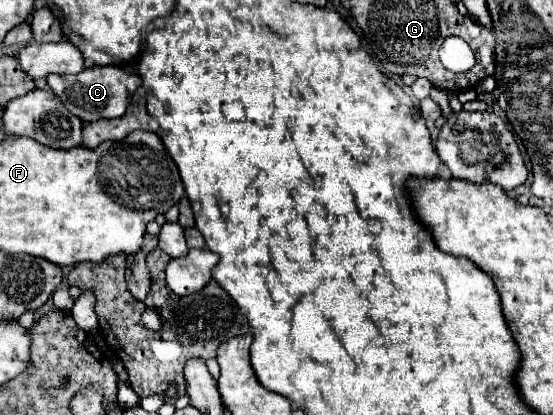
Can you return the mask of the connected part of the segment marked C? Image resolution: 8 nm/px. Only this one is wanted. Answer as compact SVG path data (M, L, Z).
M92 66L76 76L52 74L46 78L52 92L62 100L62 104L76 114L84 124L102 120L102 118L120 118L128 106L128 98L142 84L138 74L128 74L120 66Z

